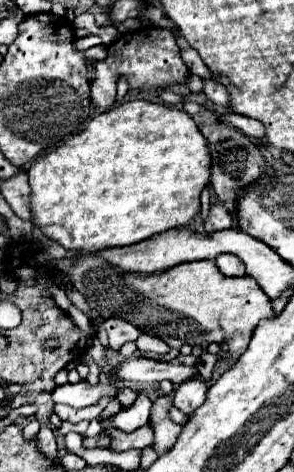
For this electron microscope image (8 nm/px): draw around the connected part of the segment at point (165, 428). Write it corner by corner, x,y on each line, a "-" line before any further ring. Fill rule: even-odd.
157,401
153,403
153,409
151,409
151,423
155,427
155,441
153,441
153,449
157,455
165,455
177,441
183,425
177,425
173,423
171,419
157,419

